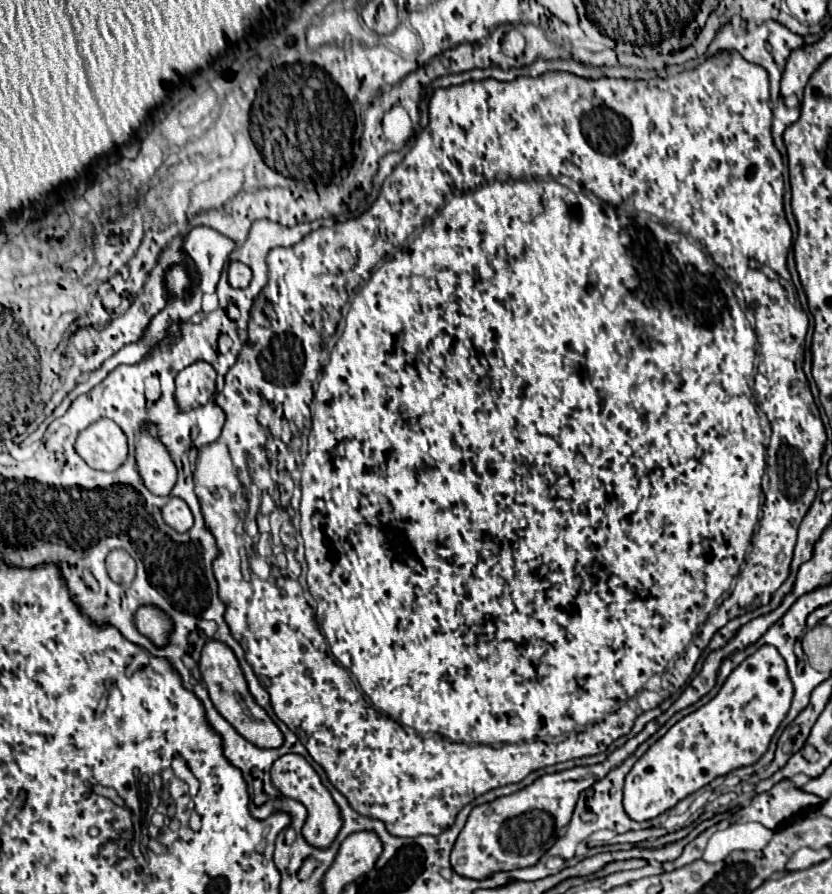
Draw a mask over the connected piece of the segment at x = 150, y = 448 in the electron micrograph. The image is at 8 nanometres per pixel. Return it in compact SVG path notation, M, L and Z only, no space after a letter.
M144 428L138 436L136 462L146 488L152 490L152 494L168 496L172 486L176 484L176 468L166 448L162 448L158 440L154 440L148 428Z

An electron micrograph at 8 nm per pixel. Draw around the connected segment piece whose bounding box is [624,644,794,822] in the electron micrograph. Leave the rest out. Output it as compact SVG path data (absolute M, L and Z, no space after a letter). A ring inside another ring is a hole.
M762 646L748 656L724 682L720 692L700 710L674 724L634 764L624 784L624 810L636 820L652 820L680 800L742 766L756 764L770 746L774 732L786 718L794 686L786 662L774 646Z

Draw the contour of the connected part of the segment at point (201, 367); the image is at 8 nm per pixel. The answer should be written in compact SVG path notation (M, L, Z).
M198 360L176 376L176 400L182 410L190 410L200 406L200 402L208 402L216 394L216 370Z

